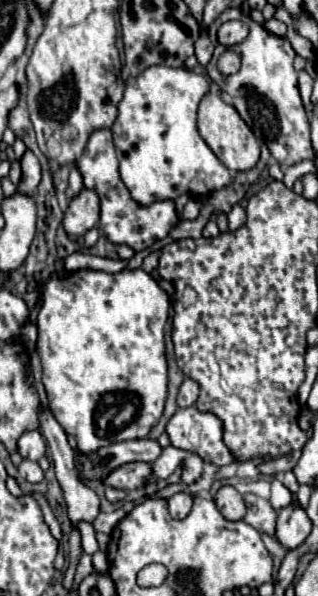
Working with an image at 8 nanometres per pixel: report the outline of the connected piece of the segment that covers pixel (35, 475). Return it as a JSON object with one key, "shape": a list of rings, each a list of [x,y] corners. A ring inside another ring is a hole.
{"shape":[[[22,460],[18,466],[18,474],[28,482],[40,482],[44,478],[44,472],[40,470],[38,462],[32,462],[32,460]]]}

